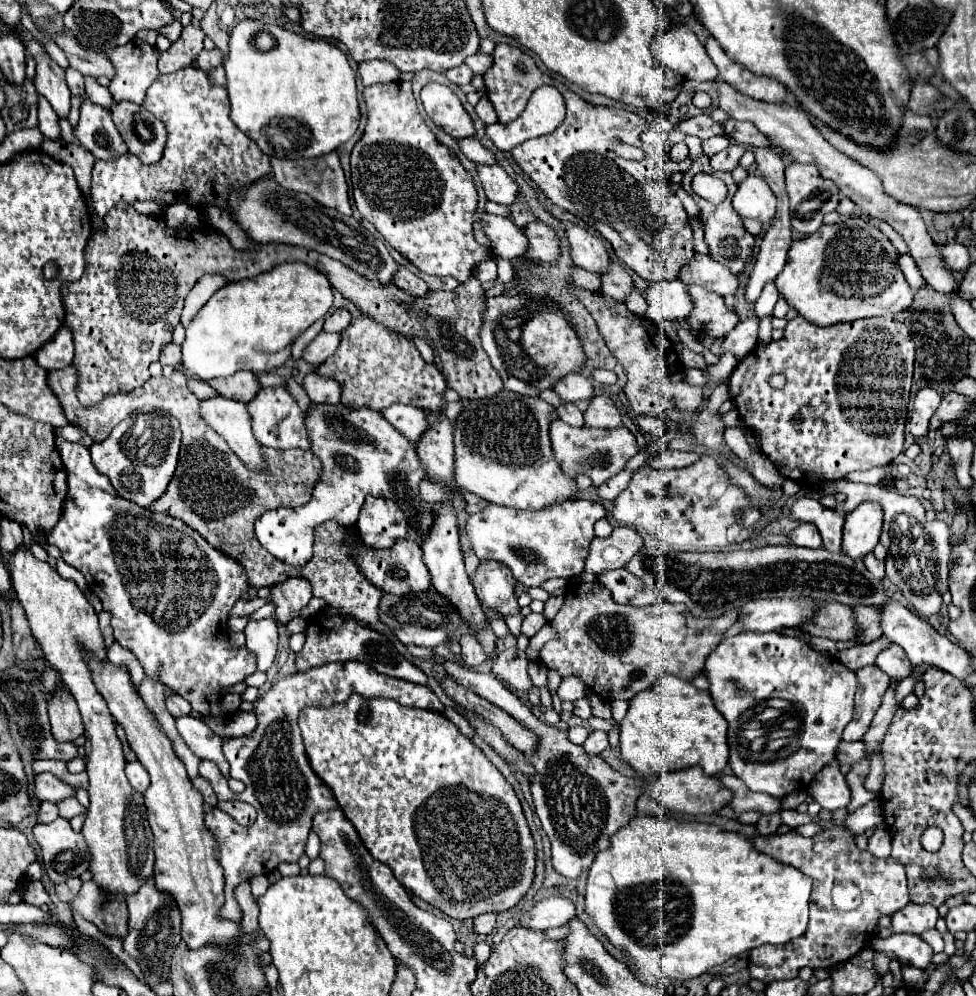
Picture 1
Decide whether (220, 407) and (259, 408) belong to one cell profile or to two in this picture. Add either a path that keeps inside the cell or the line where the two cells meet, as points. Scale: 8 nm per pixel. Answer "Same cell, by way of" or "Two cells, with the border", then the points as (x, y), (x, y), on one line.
Two cells, with the border (247, 405), (249, 409), (249, 414), (252, 418), (252, 427), (255, 433), (255, 438), (257, 438), (257, 440), (262, 444), (262, 447)

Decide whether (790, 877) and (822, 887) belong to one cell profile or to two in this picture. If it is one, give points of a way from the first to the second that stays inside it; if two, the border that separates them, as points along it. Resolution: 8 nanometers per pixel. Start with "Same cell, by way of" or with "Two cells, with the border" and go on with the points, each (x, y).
Two cells, with the border (808, 924), (812, 878), (803, 874), (794, 866), (777, 862), (777, 860), (761, 851)

